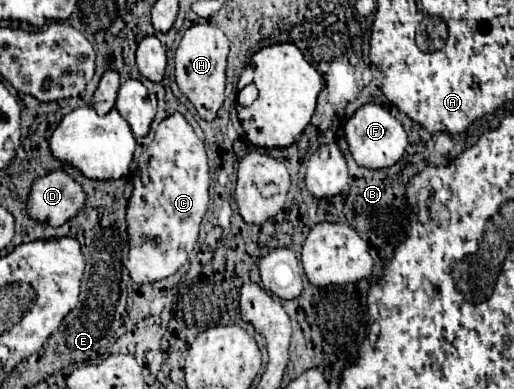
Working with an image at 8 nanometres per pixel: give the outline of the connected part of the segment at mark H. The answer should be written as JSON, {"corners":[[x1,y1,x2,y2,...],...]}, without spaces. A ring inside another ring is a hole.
{"corners":[[195,24,191,26,175,52,175,78,181,92,191,100,197,108,199,116,205,120,213,120,217,110,223,106,225,98,225,62,229,54,229,40,215,24]]}

